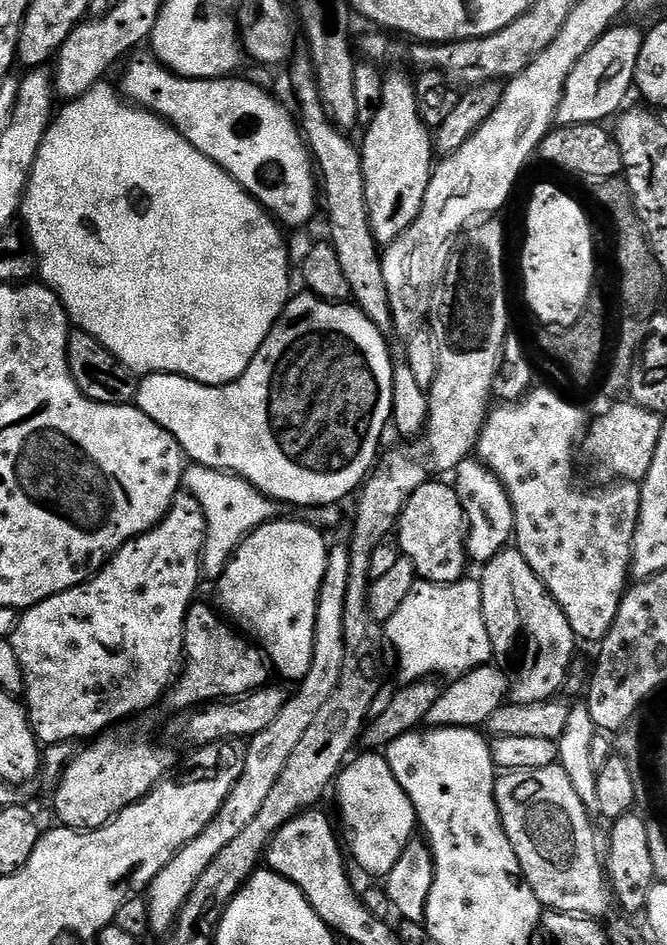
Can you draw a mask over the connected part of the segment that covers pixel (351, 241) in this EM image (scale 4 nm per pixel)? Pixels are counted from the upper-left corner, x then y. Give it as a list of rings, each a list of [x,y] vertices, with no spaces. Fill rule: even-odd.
[[[300,54],[291,61],[292,88],[296,91],[296,102],[300,106],[298,111],[302,123],[302,135],[312,153],[315,171],[318,173],[318,184],[322,189],[322,206],[328,210],[328,236],[327,239],[334,246],[338,254],[338,263],[346,273],[346,282],[350,282],[352,291],[351,303],[361,308],[374,322],[374,326],[381,332],[388,334],[393,331],[392,315],[390,314],[390,296],[386,294],[386,278],[382,274],[382,248],[374,238],[374,230],[370,230],[370,210],[366,210],[366,178],[362,174],[362,158],[360,149],[347,140],[345,133],[337,128],[336,123],[328,116],[326,106],[322,102],[322,94],[318,90],[316,67],[307,55]]]

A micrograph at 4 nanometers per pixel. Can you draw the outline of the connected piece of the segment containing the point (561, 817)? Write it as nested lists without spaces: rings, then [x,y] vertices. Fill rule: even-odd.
[[[559,763],[546,766],[542,770],[518,770],[517,772],[503,773],[496,782],[496,805],[498,814],[502,818],[502,826],[506,830],[506,838],[510,838],[510,846],[514,846],[514,854],[518,854],[520,859],[522,874],[526,878],[530,890],[534,890],[541,906],[554,912],[583,914],[588,918],[601,918],[600,916],[606,915],[611,908],[614,908],[614,893],[608,883],[606,864],[602,859],[602,848],[601,845],[600,848],[596,845],[596,828],[592,825],[591,818],[588,817],[591,816],[590,809],[584,805],[582,798],[578,798],[574,786],[570,783],[570,777],[566,775],[566,770],[560,768]]]

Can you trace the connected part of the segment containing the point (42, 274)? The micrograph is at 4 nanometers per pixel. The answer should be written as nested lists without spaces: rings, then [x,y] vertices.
[[[101,82],[77,100],[67,101],[64,109],[55,113],[38,150],[28,188],[24,191],[22,221],[36,258],[39,279],[62,302],[69,321],[79,331],[98,338],[98,342],[102,342],[102,346],[106,346],[106,350],[110,350],[110,354],[117,356],[133,373],[169,372],[203,384],[229,384],[243,374],[246,366],[250,366],[254,354],[258,354],[262,342],[266,342],[290,299],[288,287],[292,284],[292,276],[288,273],[288,248],[280,233],[281,225],[229,172],[206,158],[206,154],[194,150],[194,146],[190,146],[190,142],[186,142],[171,124],[156,113],[146,112],[125,100],[113,85],[112,88],[108,82]]]

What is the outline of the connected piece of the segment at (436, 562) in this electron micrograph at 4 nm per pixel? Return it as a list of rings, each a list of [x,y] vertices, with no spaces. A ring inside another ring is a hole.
[[[433,478],[428,483],[418,486],[418,490],[414,490],[414,494],[410,494],[410,502],[406,502],[404,512],[400,515],[400,522],[398,525],[398,543],[403,556],[410,558],[410,562],[414,562],[414,570],[417,577],[421,580],[428,580],[430,583],[436,584],[452,584],[458,583],[460,580],[465,579],[467,568],[470,568],[470,561],[468,558],[468,526],[464,522],[464,511],[462,510],[462,502],[458,498],[455,487],[451,483],[440,484],[439,479]]]

